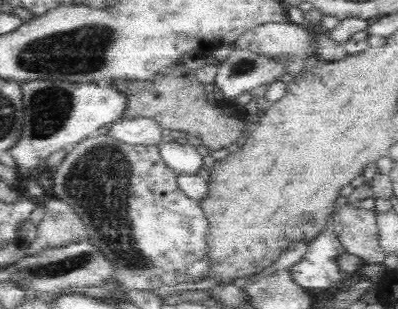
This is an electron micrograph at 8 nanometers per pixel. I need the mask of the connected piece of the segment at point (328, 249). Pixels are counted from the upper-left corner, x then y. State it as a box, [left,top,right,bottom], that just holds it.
[289,228,353,293]

